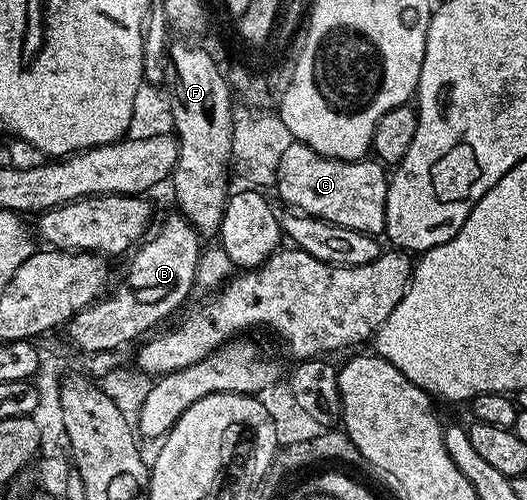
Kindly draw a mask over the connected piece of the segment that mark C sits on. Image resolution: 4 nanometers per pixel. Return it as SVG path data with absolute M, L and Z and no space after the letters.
M293 141L280 156L277 185L278 195L287 208L341 227L351 227L365 235L378 237L385 232L388 171L373 158L329 159L307 143Z

